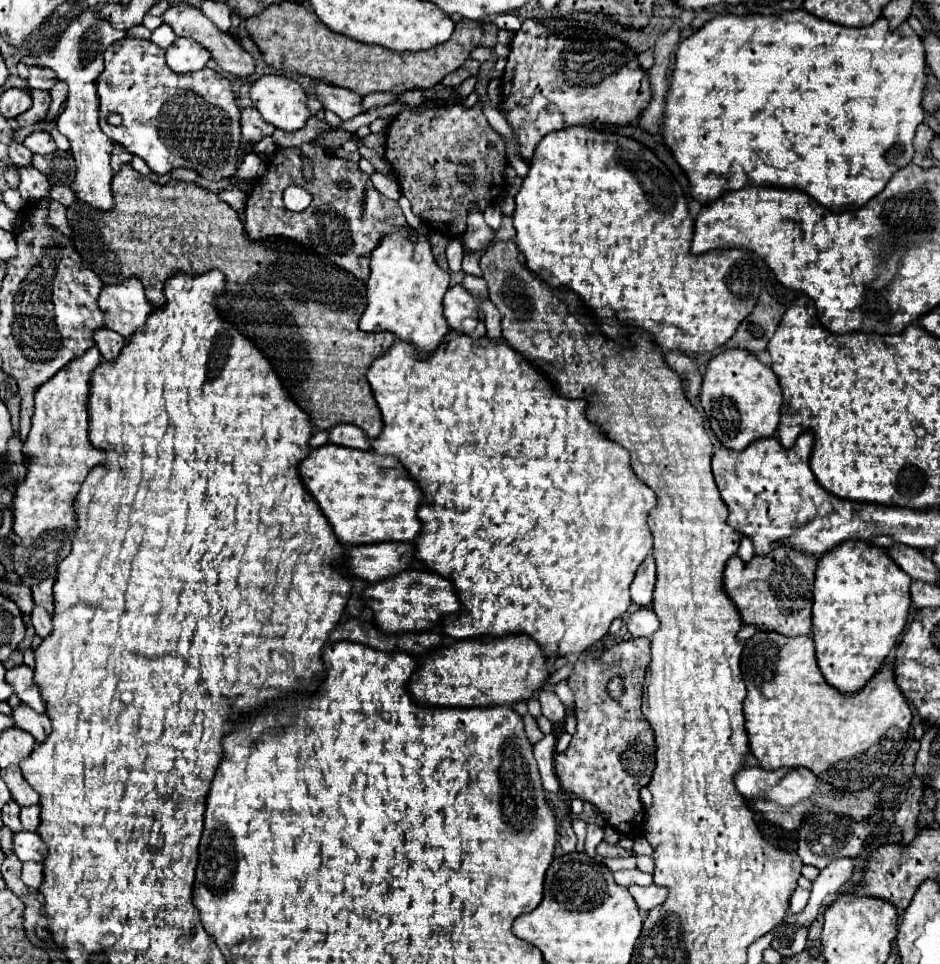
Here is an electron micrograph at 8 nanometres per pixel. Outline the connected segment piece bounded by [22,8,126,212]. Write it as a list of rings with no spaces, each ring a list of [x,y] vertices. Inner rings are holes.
[[[84,10],[78,18],[74,18],[68,28],[60,34],[60,40],[56,42],[54,48],[42,52],[40,56],[26,56],[22,62],[26,66],[42,66],[50,68],[56,72],[56,78],[68,84],[68,98],[66,98],[66,108],[56,120],[56,128],[60,134],[64,134],[70,140],[70,150],[76,160],[76,178],[74,184],[70,186],[78,200],[86,202],[94,210],[108,212],[114,208],[114,198],[110,190],[110,180],[112,180],[112,168],[110,168],[110,152],[112,152],[112,140],[100,130],[98,126],[98,94],[96,94],[96,78],[104,70],[104,50],[116,42],[122,40],[126,32],[118,32],[116,28],[110,26],[108,20],[102,18],[98,10]]]

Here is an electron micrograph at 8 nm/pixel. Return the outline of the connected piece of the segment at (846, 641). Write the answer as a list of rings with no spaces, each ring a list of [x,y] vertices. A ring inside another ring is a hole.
[[[848,540],[822,556],[812,598],[812,640],[824,680],[842,694],[856,694],[880,670],[910,614],[910,576],[882,548]]]

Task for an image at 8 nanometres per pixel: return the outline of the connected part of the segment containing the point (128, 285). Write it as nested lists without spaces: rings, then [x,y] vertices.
[[[138,278],[124,280],[116,286],[106,286],[100,292],[100,310],[104,312],[106,328],[118,332],[126,340],[146,324],[148,316],[154,312],[154,306],[146,300],[142,282]]]

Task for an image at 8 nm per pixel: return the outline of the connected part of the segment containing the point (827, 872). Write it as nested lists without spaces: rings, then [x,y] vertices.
[[[846,858],[846,860],[832,860],[820,874],[818,878],[812,882],[812,890],[810,890],[810,902],[804,908],[802,914],[794,914],[790,918],[786,918],[786,922],[798,922],[804,926],[810,926],[814,922],[814,918],[818,916],[820,904],[828,894],[834,894],[840,890],[840,886],[850,878],[854,868],[854,860]]]

